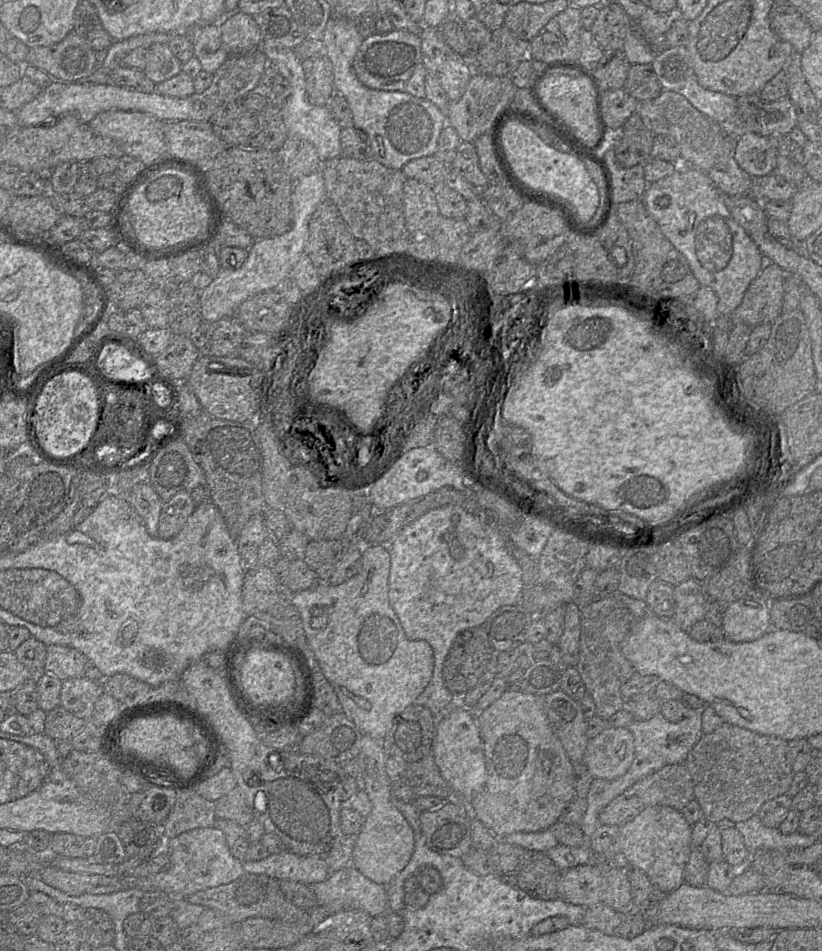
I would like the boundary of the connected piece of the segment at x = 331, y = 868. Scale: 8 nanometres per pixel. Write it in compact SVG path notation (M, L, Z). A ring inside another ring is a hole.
M355 834L344 835L340 848L333 849L325 859L299 856L290 851L270 854L259 861L242 862L246 873L265 874L279 881L289 880L305 885L325 881L336 871L351 864L352 852L357 840Z

